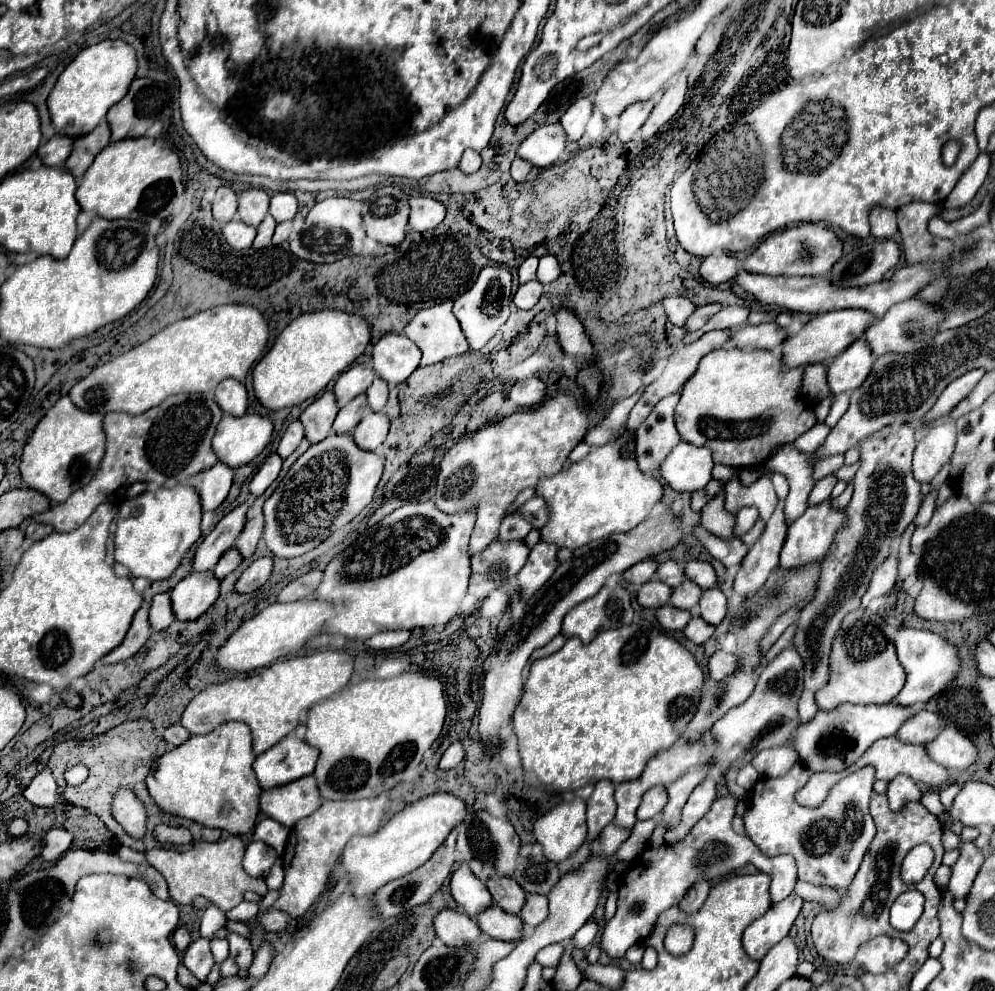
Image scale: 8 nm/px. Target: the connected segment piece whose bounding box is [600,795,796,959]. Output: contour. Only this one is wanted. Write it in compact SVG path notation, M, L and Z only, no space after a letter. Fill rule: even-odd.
M732 795L720 797L712 803L710 811L690 829L690 833L674 843L674 845L662 845L658 849L646 847L642 855L632 863L632 869L622 881L620 897L618 897L618 909L614 917L606 923L602 937L600 937L600 949L608 953L612 959L622 959L628 947L642 943L652 927L658 915L678 905L684 893L694 885L698 879L720 879L728 873L744 867L746 863L752 863L756 869L768 873L772 877L770 883L770 899L772 905L786 899L796 885L796 863L790 855L778 855L778 857L766 857L758 847L750 841L746 835L738 835L732 829L732 819L736 815L738 799ZM606 945L606 947L604 947Z

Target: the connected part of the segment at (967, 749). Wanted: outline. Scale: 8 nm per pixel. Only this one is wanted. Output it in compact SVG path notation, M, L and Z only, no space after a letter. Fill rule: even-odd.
M954 725L942 729L942 733L930 745L926 745L926 751L938 765L946 769L964 771L978 761L978 747Z

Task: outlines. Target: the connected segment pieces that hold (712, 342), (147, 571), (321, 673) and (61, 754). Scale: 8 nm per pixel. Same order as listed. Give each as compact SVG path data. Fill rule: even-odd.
M726 329L726 331L710 331L710 333L706 333L706 335L702 335L698 341L694 341L694 343L690 343L690 345L684 345L682 349L678 349L678 351L674 351L670 357L668 357L668 361L666 361L666 367L664 367L664 371L662 371L662 375L656 379L656 381L652 381L646 389L644 389L644 393L642 393L642 397L638 399L638 403L634 405L634 409L630 411L630 415L628 415L628 427L630 429L638 429L642 423L644 423L644 419L648 417L648 413L654 409L654 405L660 401L660 399L664 399L664 397L668 397L668 395L672 395L672 393L678 393L680 389L682 389L682 385L686 383L686 379L690 379L692 377L692 373L696 371L696 367L698 367L698 363L700 363L700 359L706 355L706 353L710 353L710 351L714 351L714 349L720 349L720 347L724 347L726 343L728 343L728 339L730 339L730 331Z
M192 485L144 491L120 505L118 531L114 535L114 557L130 569L132 577L146 577L150 581L168 579L180 565L184 553L200 539L200 519L202 505L198 491L194 491Z
M318 651L312 655L276 661L250 675L206 687L188 703L180 723L194 735L204 735L222 723L242 721L252 729L254 751L264 753L296 729L298 715L302 711L308 711L312 705L318 705L338 693L350 681L352 671L354 659L346 651Z
M136 719L136 721L126 721L90 741L64 741L64 743L58 743L54 747L54 753L48 761L48 769L52 771L56 783L60 785L60 789L64 791L64 799L72 805L78 805L78 807L84 807L88 809L90 813L98 815L104 825L118 837L118 841L134 851L148 851L152 847L168 847L168 845L162 845L160 841L154 839L152 831L156 825L164 823L164 825L170 825L170 827L186 827L190 829L194 841L216 841L222 837L222 831L220 829L208 829L208 827L202 827L200 823L194 823L194 821L188 821L188 819L182 819L182 817L174 817L166 811L162 811L158 805L154 805L154 799L150 797L148 789L146 789L146 775L152 767L152 763L164 755L166 751L170 749L170 745L154 731L154 725L148 721L148 719ZM74 765L86 765L90 769L90 775L84 783L76 785L76 787L70 787L64 783L64 777L62 773ZM120 787L130 787L146 805L146 811L148 811L148 833L144 839L132 839L126 835L126 831L114 821L112 813L110 813L110 801L112 801L112 793L116 793Z

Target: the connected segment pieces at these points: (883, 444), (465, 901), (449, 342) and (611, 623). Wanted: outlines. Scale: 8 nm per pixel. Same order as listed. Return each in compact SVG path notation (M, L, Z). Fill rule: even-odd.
M906 423L888 437L872 435L860 443L860 469L854 475L852 501L844 509L846 523L836 533L830 551L820 565L816 595L800 611L796 635L792 639L792 647L804 661L804 693L798 703L802 723L818 713L814 695L828 683L828 657L844 617L860 607L860 599L870 585L874 569L890 557L892 541L914 521L924 501L920 483L912 477L912 453L916 449L914 433L914 427Z
M460 865L452 873L450 887L452 887L452 897L456 899L456 903L472 919L476 919L484 909L492 905L492 895L488 887L482 881L478 881L478 877L474 877L474 873L470 873L466 865Z
M452 301L424 309L406 325L404 333L422 351L422 367L468 351L466 337L462 337L458 319L452 313Z
M602 587L590 601L570 609L562 625L566 637L580 637L582 643L590 643L600 631L618 629L630 625L634 617L632 597L626 587Z

